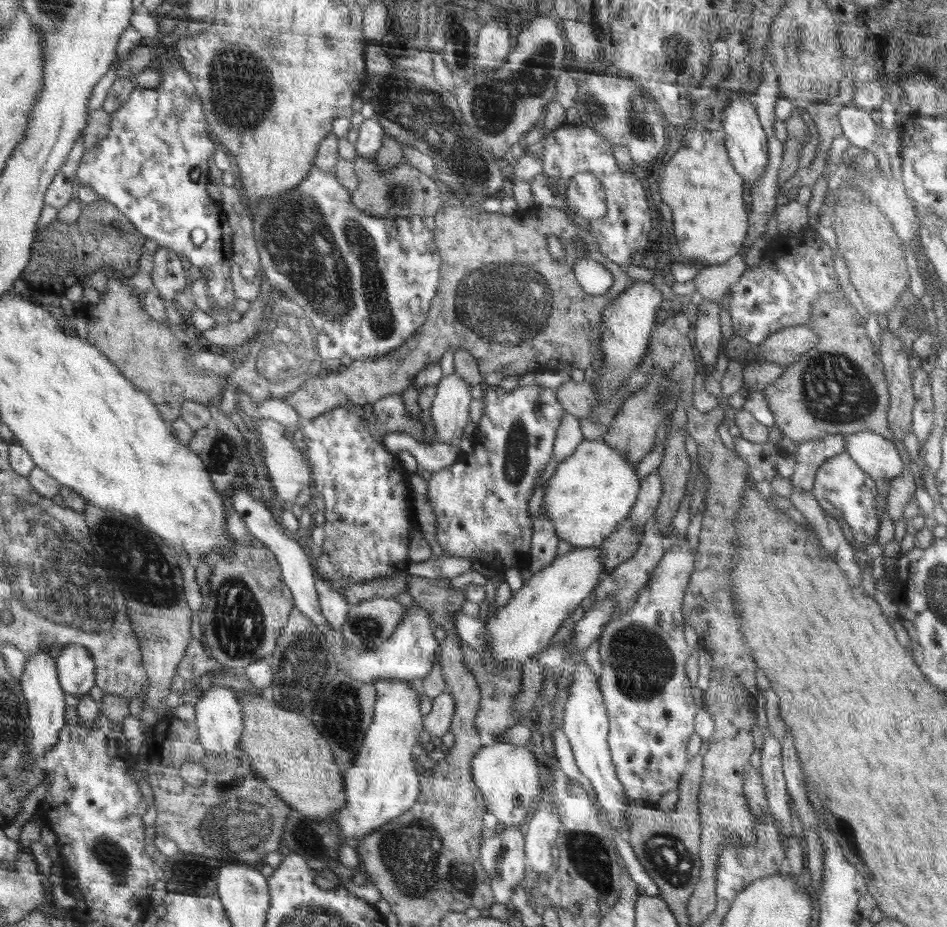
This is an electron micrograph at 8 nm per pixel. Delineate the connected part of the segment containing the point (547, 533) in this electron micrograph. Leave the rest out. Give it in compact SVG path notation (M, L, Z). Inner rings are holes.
M541 505L541 511L533 522L534 536L531 538L531 566L528 570L534 575L550 566L558 557L558 542L553 524L551 524L547 510Z

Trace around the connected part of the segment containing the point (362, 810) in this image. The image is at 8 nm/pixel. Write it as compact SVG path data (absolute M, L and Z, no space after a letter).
M380 679L373 682L377 692L373 719L353 763L343 771L347 804L336 812L340 832L347 842L372 835L376 829L400 817L414 805L418 796L418 774L412 764L412 748L422 732L419 680Z

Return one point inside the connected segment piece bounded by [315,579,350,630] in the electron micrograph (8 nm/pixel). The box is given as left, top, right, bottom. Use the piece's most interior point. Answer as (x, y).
(334, 608)

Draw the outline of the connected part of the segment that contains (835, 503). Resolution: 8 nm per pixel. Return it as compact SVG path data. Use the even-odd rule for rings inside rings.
M848 453L833 456L818 467L811 493L827 515L834 517L839 522L844 520L848 523L856 539L856 549L854 550L866 555L873 553L873 550L878 548L880 514L877 514L875 501L876 480L866 474L849 457Z

